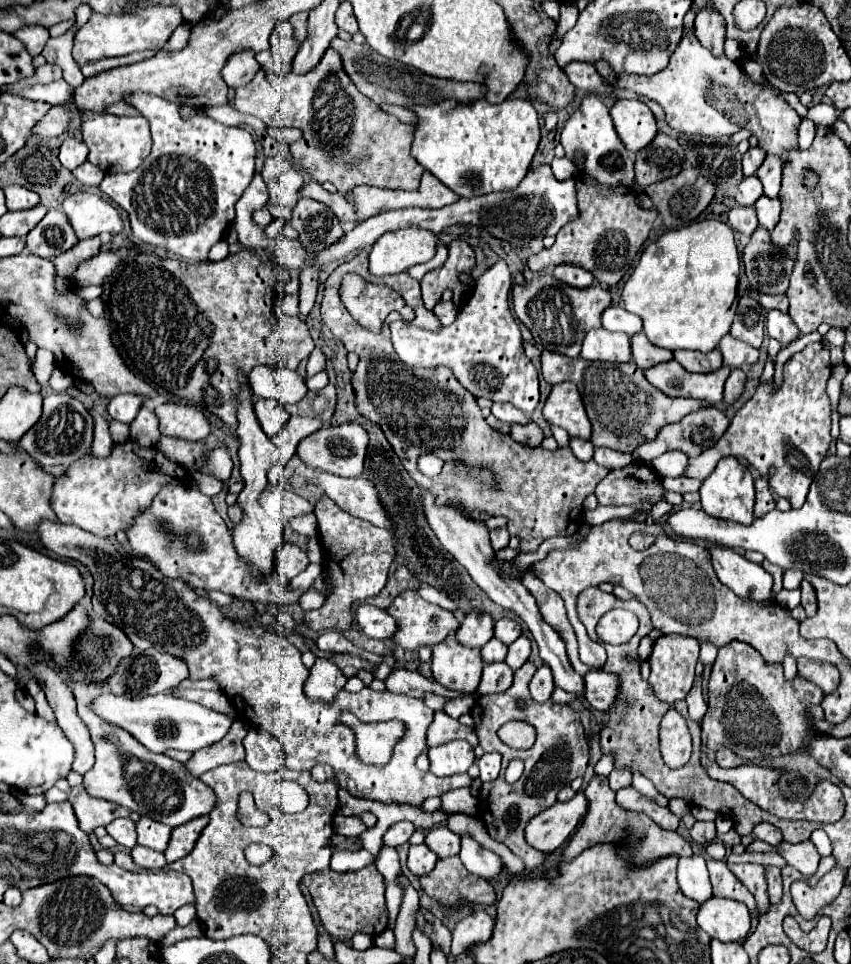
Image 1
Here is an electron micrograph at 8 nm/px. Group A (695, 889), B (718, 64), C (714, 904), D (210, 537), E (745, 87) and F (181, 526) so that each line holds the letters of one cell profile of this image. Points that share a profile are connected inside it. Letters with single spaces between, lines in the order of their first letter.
A
B E
C
D F

